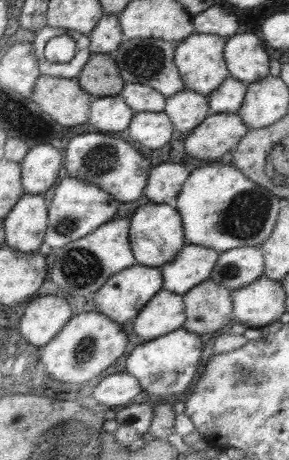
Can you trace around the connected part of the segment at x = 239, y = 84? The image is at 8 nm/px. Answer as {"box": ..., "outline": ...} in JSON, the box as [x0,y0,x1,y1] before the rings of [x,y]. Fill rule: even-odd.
{"box":[209,75,249,113],"outline":[[[230,75],[209,94],[209,103],[215,113],[236,113],[242,106],[249,83]]]}

